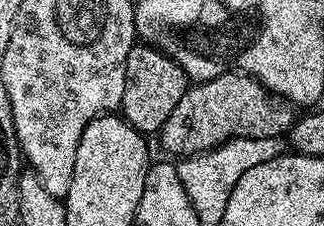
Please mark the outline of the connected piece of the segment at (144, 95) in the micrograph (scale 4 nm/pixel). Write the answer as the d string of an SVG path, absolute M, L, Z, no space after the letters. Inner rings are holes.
M135 44L128 52L126 61L124 96L120 107L121 117L142 135L157 135L162 129L164 120L168 120L172 108L176 108L180 96L184 96L186 89L188 89L188 79L180 68L180 64L173 62L163 50L157 50L155 46Z

